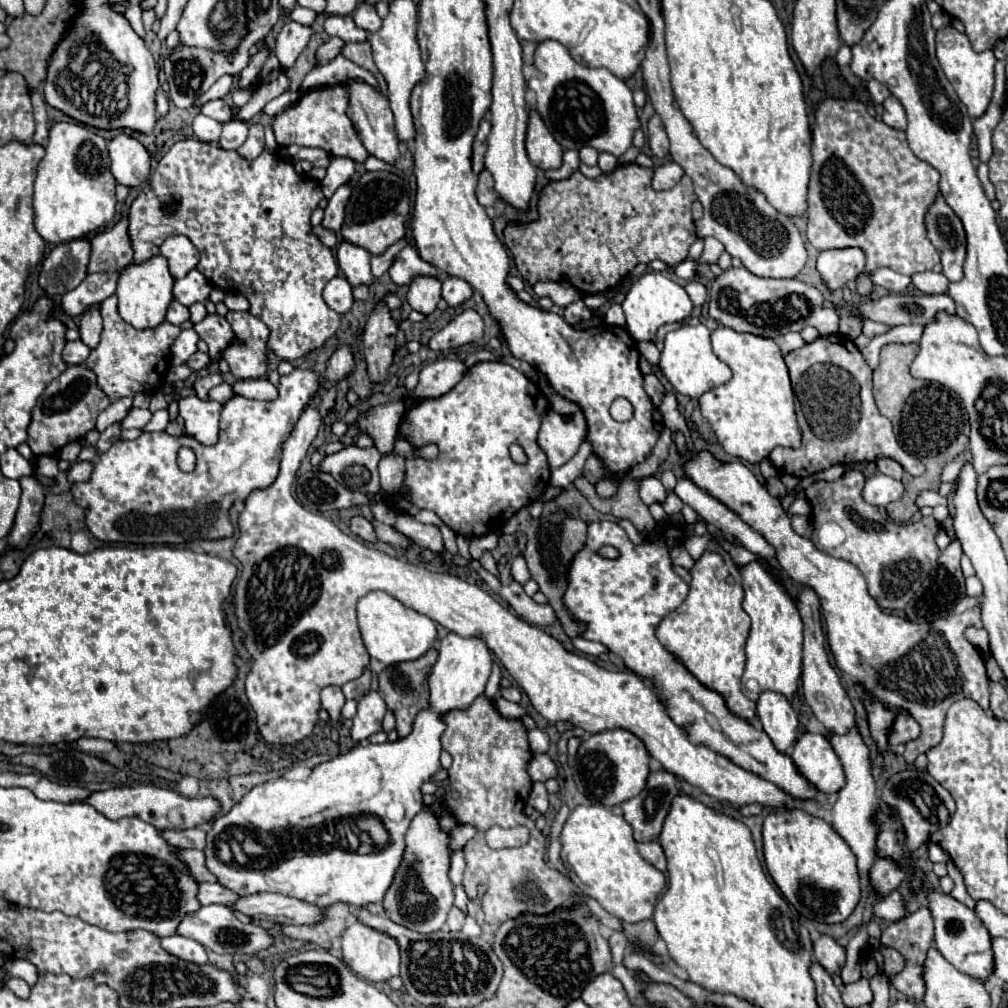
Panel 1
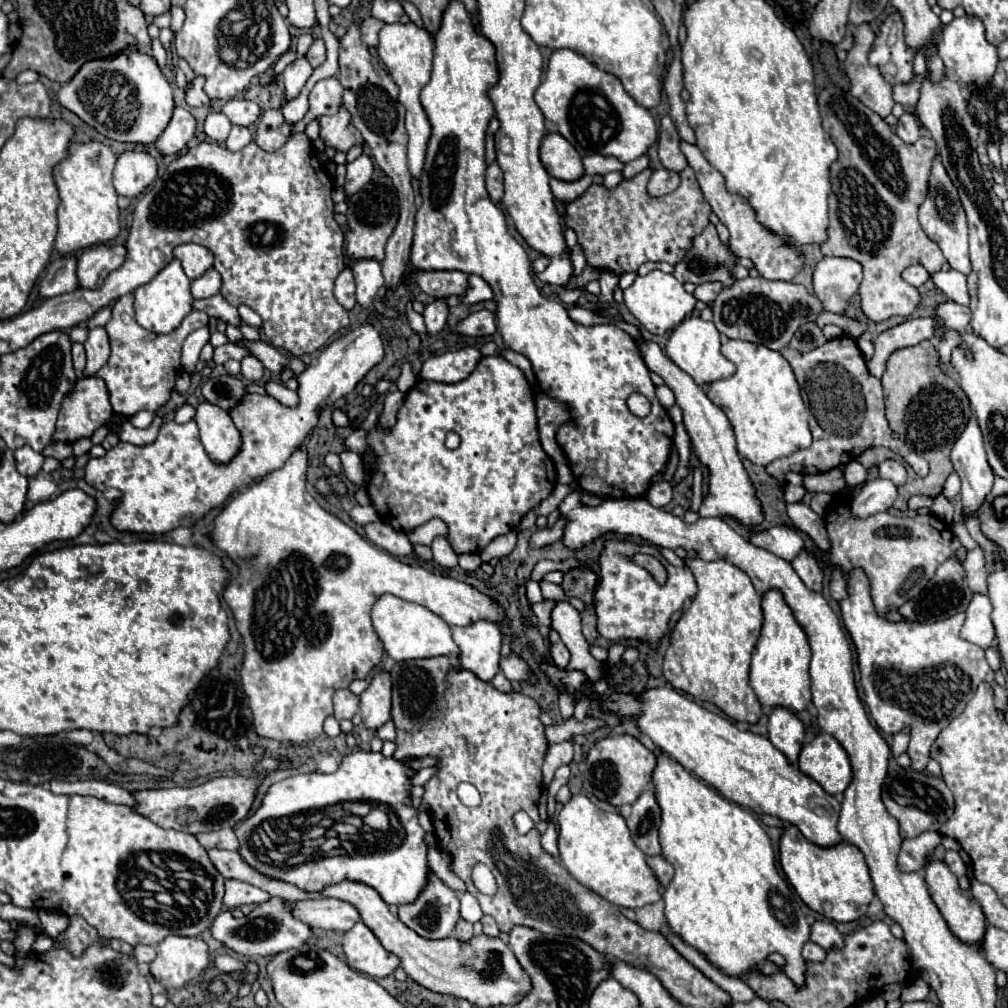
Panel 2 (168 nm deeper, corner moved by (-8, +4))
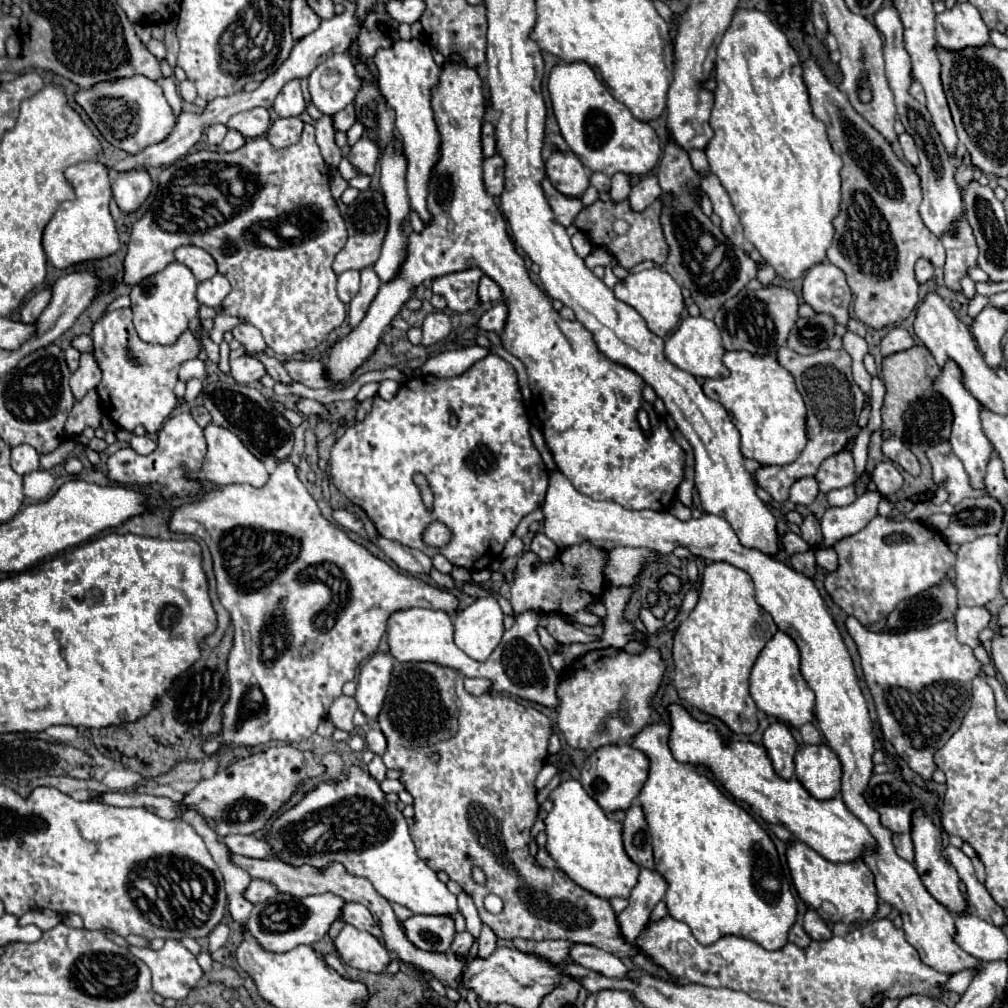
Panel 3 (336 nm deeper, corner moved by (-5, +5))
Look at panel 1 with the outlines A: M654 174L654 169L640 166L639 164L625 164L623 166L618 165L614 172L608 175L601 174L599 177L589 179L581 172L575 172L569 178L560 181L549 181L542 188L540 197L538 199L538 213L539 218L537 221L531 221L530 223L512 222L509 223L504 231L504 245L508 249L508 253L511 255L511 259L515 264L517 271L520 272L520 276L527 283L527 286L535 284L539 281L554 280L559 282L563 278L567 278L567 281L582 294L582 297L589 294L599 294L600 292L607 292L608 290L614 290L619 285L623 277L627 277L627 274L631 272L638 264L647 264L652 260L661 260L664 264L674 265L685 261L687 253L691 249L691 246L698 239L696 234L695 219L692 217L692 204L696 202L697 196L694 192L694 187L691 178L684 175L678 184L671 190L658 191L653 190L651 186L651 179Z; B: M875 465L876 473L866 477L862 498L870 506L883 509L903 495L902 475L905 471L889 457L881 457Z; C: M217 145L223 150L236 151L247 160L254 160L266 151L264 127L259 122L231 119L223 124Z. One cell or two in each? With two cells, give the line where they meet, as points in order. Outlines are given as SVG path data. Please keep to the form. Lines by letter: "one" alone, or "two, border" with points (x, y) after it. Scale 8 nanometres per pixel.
A: one
B: two, border (876, 472), (884, 473), (901, 481)
C: two, border (248, 122), (247, 135), (242, 144), (235, 150)

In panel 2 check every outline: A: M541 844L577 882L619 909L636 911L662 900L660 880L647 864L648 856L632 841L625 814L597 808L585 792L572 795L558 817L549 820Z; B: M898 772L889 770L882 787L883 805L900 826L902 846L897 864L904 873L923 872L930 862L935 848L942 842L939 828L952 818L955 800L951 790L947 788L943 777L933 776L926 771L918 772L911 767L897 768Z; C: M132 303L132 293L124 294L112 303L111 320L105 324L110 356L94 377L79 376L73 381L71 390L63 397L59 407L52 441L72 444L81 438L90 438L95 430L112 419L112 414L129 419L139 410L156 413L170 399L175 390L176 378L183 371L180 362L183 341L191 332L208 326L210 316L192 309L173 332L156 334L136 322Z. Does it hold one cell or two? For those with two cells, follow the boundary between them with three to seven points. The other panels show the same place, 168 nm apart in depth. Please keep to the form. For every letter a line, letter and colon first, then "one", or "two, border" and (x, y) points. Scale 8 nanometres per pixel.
A: two, border (555, 819), (557, 827), (556, 845), (559, 858)
B: two, border (937, 831), (923, 831), (915, 837), (902, 839)
C: two, border (95, 375), (104, 382), (109, 403), (114, 413)

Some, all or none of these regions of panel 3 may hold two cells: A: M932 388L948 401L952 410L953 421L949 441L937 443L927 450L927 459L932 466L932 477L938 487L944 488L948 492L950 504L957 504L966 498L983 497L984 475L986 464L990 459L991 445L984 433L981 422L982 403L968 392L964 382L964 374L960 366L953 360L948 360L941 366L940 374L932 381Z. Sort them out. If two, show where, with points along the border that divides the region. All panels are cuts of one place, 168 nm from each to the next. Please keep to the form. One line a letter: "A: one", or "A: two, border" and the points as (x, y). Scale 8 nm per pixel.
A: two, border (949, 441), (953, 452), (968, 476), (970, 484), (976, 488), (983, 488)

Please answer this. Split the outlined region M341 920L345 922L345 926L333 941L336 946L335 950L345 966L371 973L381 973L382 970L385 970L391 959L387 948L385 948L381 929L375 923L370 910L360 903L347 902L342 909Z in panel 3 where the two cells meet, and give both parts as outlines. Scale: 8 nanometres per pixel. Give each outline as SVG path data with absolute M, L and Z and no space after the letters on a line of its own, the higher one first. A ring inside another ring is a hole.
M347 902L347 905L342 909L341 920L345 924L353 925L360 931L367 931L373 937L376 937L382 946L385 946L383 936L381 936L381 929L375 923L370 910L360 903Z
M345 924L333 941L339 958L348 968L381 973L390 963L387 948L376 937L353 925Z

